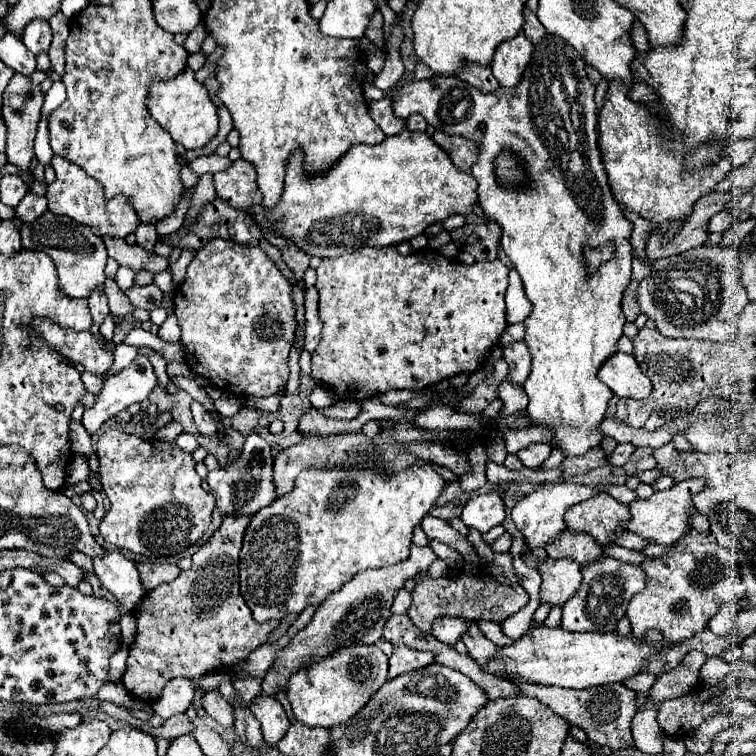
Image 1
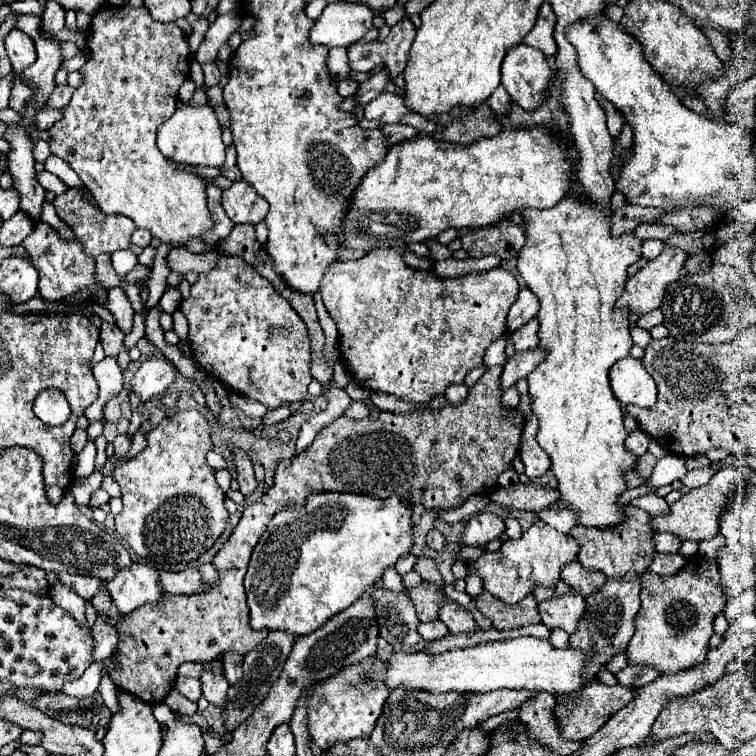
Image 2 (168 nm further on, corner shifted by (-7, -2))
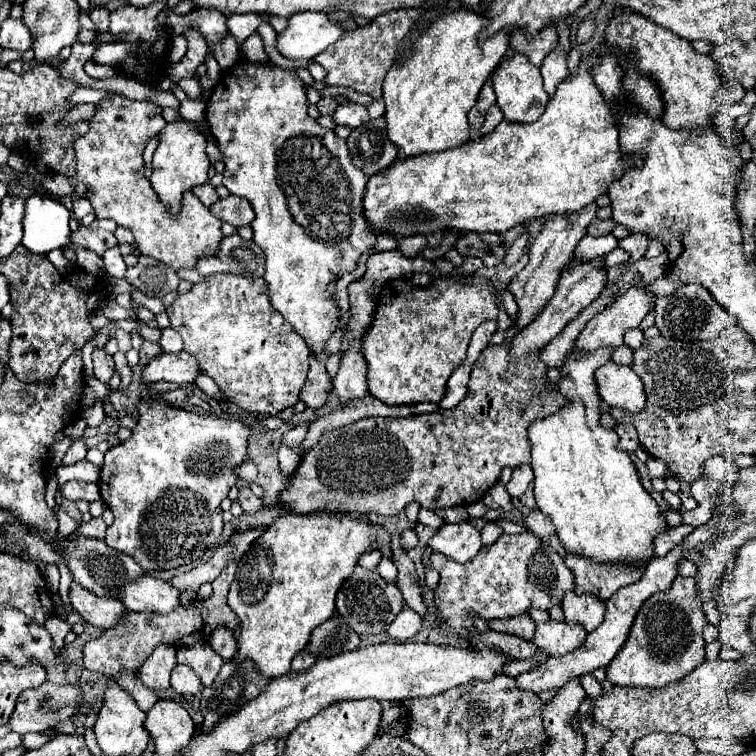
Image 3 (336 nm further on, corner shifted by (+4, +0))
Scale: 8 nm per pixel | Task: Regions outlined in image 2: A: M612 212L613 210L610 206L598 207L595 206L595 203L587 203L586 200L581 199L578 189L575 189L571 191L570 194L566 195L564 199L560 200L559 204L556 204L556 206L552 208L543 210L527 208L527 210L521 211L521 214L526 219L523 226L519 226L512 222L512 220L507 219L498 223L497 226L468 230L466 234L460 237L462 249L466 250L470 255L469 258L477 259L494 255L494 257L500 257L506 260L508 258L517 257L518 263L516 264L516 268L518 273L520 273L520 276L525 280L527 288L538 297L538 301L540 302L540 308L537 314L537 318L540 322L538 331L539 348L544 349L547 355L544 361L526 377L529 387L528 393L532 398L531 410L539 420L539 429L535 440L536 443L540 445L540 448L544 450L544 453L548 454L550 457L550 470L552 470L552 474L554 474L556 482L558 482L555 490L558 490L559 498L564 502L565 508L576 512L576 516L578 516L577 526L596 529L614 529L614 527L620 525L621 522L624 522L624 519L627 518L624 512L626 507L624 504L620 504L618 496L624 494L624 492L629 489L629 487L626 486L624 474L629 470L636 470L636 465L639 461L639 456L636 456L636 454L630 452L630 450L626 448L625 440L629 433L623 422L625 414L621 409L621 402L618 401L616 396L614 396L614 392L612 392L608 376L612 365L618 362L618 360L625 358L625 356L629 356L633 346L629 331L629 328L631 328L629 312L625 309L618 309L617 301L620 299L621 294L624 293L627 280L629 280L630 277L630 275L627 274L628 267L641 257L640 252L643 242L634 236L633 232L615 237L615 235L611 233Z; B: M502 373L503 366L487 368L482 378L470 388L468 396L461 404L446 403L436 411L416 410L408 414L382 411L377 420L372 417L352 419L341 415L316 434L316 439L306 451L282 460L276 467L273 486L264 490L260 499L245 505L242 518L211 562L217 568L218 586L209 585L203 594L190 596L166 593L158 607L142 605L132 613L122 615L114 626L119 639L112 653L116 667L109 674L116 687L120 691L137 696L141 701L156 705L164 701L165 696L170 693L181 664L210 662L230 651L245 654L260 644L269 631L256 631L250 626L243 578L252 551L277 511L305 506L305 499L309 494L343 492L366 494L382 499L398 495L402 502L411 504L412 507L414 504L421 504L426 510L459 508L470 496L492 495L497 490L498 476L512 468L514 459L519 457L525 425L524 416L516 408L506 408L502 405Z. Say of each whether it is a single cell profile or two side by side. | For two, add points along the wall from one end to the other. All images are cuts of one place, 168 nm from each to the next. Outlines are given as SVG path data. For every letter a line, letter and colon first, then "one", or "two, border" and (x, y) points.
A: two, border (523, 226), (525, 239), (517, 256)
B: one

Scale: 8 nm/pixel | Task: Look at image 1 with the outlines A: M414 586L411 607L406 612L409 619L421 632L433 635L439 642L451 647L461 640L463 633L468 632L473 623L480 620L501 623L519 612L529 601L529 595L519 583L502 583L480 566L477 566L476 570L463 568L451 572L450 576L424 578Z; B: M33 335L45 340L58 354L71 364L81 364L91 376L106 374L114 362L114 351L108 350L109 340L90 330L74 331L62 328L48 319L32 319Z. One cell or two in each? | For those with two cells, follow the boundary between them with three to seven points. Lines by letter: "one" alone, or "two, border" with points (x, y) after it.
A: two, border (474, 622), (463, 617), (444, 615), (432, 623), (432, 634)
B: one

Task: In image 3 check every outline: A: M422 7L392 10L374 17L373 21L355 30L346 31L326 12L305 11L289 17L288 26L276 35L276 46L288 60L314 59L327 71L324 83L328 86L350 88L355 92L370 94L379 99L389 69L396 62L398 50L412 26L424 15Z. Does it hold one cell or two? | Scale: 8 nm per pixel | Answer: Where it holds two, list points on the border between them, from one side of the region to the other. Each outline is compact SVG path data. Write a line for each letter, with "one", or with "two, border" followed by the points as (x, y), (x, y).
A: two, border (346, 31), (334, 43), (328, 45), (313, 58)

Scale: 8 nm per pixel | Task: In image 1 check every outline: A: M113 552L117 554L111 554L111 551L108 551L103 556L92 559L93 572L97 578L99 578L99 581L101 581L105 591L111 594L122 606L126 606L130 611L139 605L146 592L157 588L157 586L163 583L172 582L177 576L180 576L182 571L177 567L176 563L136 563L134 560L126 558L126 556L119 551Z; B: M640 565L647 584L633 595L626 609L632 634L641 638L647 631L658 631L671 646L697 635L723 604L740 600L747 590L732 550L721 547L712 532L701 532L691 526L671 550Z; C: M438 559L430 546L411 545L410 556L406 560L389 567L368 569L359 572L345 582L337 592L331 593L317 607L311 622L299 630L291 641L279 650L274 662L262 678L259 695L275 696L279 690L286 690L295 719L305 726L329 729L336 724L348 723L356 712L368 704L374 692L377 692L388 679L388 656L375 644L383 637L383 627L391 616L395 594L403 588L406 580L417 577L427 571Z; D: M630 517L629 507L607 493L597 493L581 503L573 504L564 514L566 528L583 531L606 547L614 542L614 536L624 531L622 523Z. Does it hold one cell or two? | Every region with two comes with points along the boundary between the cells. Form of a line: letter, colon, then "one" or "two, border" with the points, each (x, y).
A: two, border (136, 563), (135, 566), (140, 583), (146, 591)
B: one
C: two, border (374, 644), (352, 643), (341, 646), (330, 654), (314, 658), (289, 676), (286, 690)
D: one

